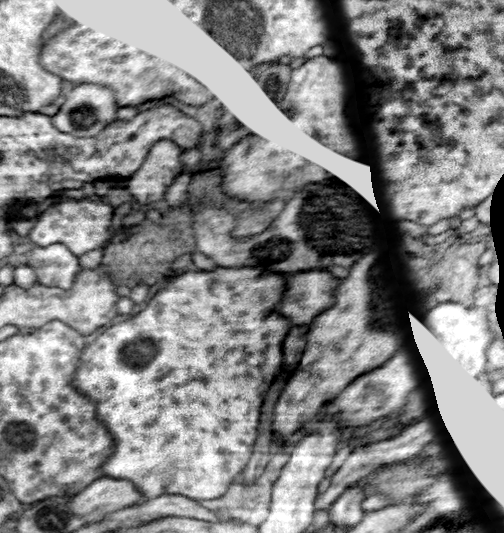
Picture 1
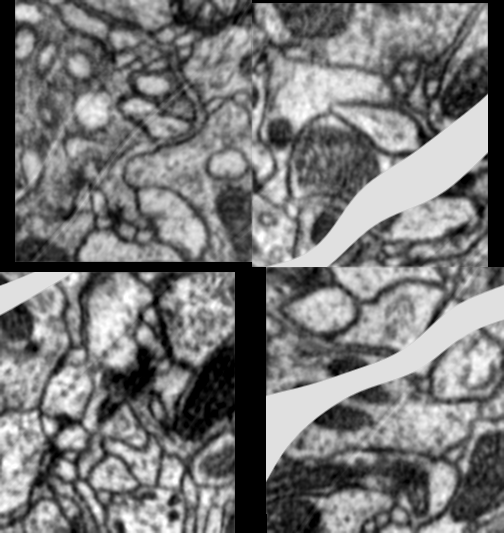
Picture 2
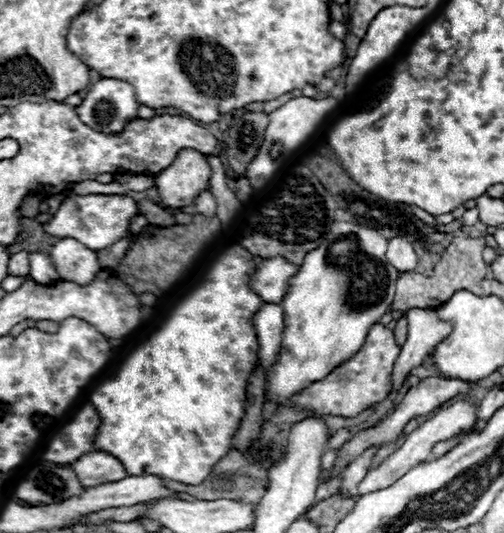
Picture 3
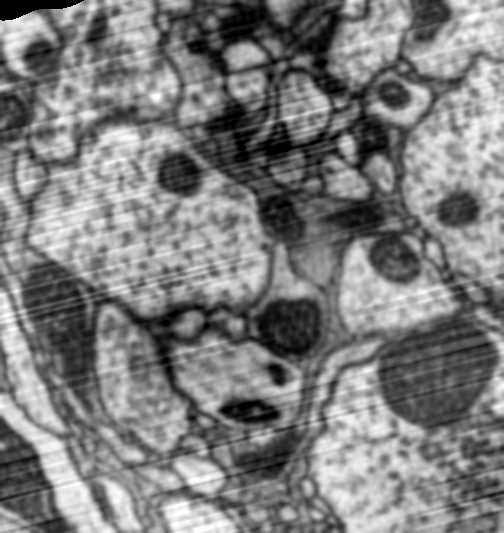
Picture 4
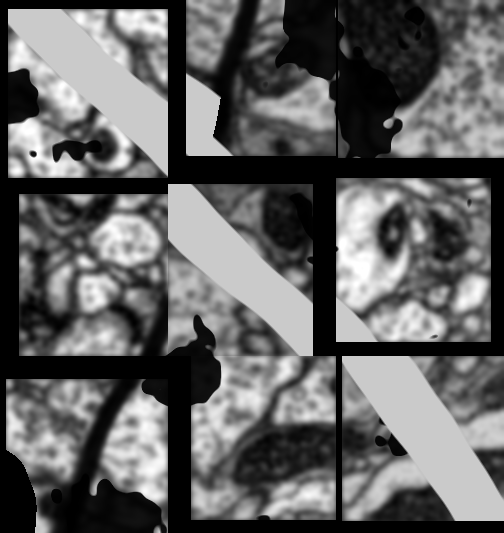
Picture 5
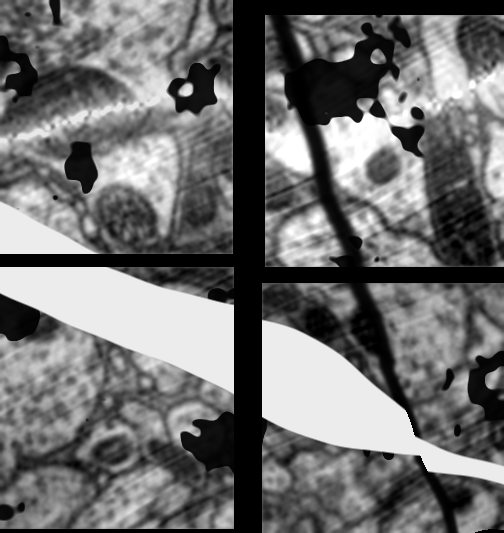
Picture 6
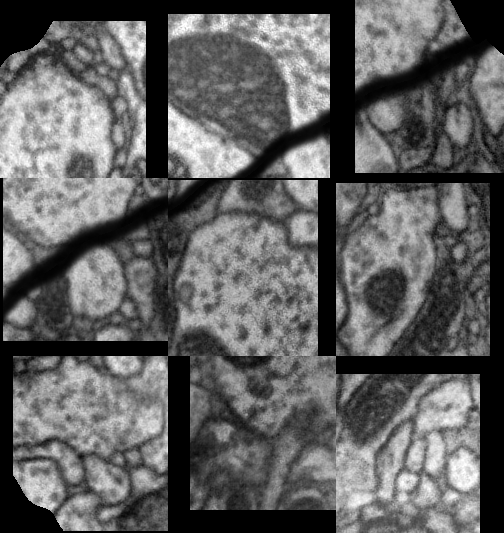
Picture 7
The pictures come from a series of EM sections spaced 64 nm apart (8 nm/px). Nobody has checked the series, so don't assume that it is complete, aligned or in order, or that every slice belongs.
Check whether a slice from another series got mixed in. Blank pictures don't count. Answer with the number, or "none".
2

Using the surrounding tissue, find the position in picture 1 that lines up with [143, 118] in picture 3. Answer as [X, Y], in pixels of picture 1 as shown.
[123, 121]

